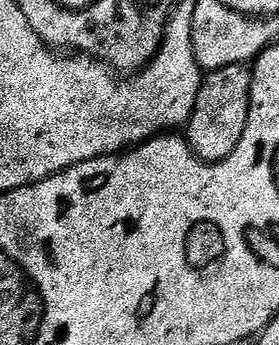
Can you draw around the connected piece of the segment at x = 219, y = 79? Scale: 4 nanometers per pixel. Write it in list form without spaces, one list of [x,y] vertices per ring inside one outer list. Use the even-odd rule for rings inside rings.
[[[235,64],[209,72],[200,83],[200,90],[194,97],[192,115],[184,132],[188,148],[201,161],[206,163],[214,158],[217,162],[225,160],[237,148],[244,132],[246,119],[246,97],[251,87],[251,73],[245,65]]]

